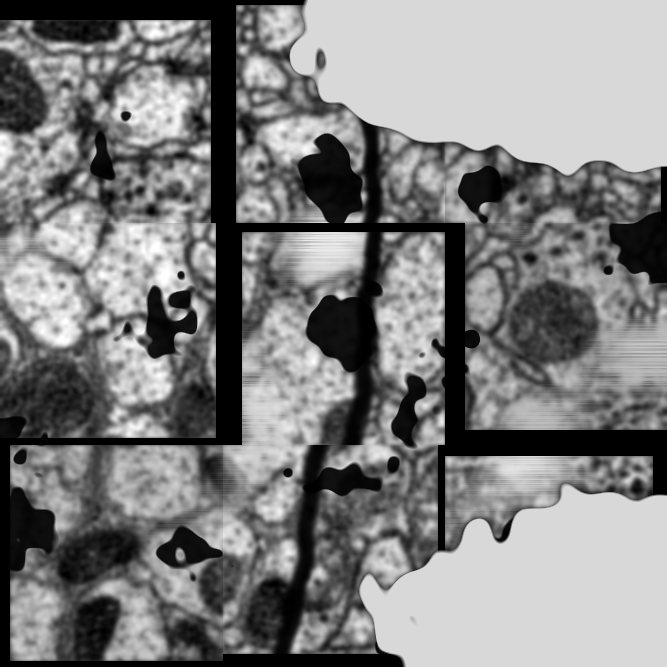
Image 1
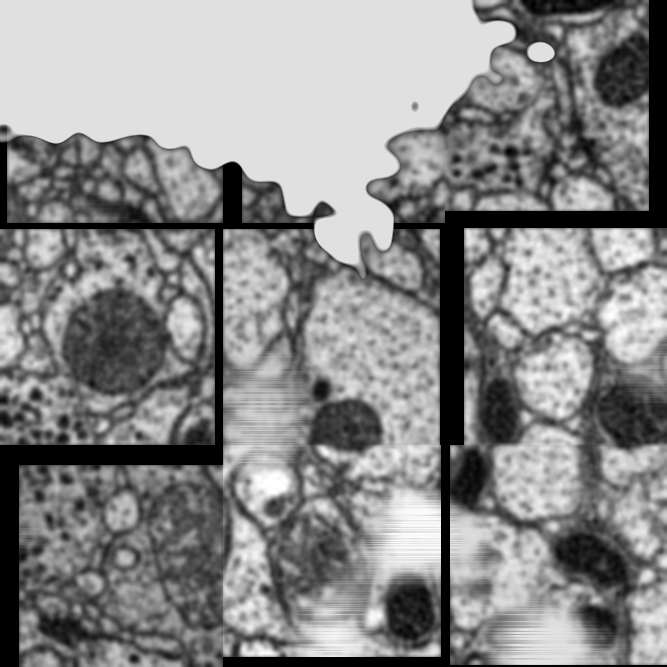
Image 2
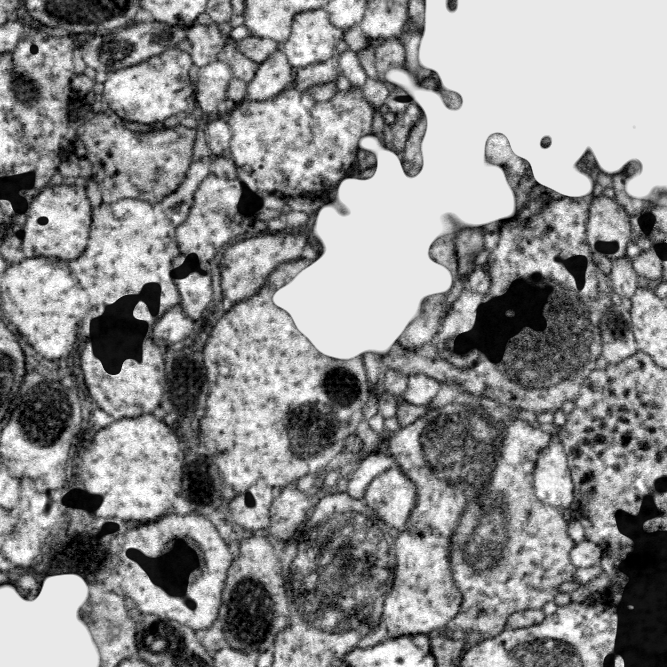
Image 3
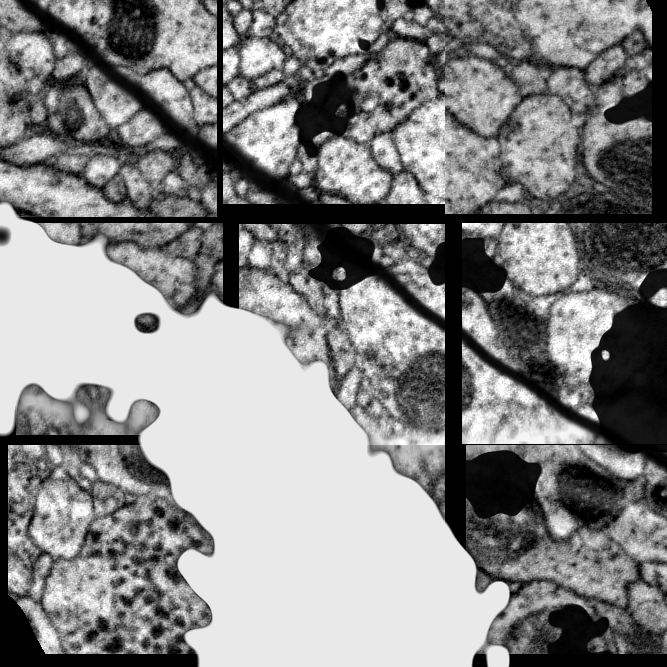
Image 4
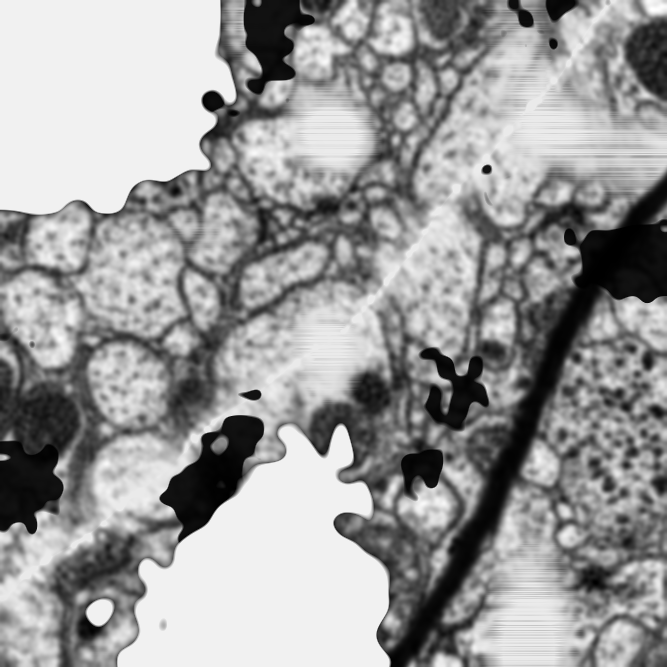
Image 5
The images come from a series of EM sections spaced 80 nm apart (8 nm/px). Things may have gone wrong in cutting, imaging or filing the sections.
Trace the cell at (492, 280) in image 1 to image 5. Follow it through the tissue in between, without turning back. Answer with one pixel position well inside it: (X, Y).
(499, 325)

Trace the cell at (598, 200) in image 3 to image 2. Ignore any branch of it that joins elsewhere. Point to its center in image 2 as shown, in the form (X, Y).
(45, 246)

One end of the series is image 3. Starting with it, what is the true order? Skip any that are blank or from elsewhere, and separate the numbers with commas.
3, 5, 2, 4, 1

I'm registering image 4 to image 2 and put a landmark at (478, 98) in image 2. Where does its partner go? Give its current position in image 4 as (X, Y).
(337, 49)

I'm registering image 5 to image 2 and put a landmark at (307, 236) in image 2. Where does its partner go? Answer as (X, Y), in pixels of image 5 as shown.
(362, 247)

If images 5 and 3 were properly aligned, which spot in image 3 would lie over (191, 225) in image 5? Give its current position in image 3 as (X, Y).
(186, 211)

